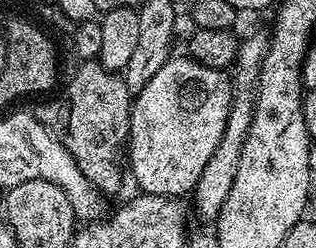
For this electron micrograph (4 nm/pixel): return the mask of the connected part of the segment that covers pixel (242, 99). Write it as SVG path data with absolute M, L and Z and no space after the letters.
M267 29L256 30L247 39L241 41L234 71L231 75L232 80L232 107L226 120L226 128L222 140L218 140L218 148L214 148L214 156L210 164L202 172L194 191L196 198L196 210L204 218L215 220L220 216L220 209L224 206L226 196L230 196L230 188L234 188L234 176L238 176L238 164L242 160L242 148L246 144L246 136L250 132L252 123L252 108L256 100L256 86L260 83L260 69L262 60L268 51L268 40L270 34Z

